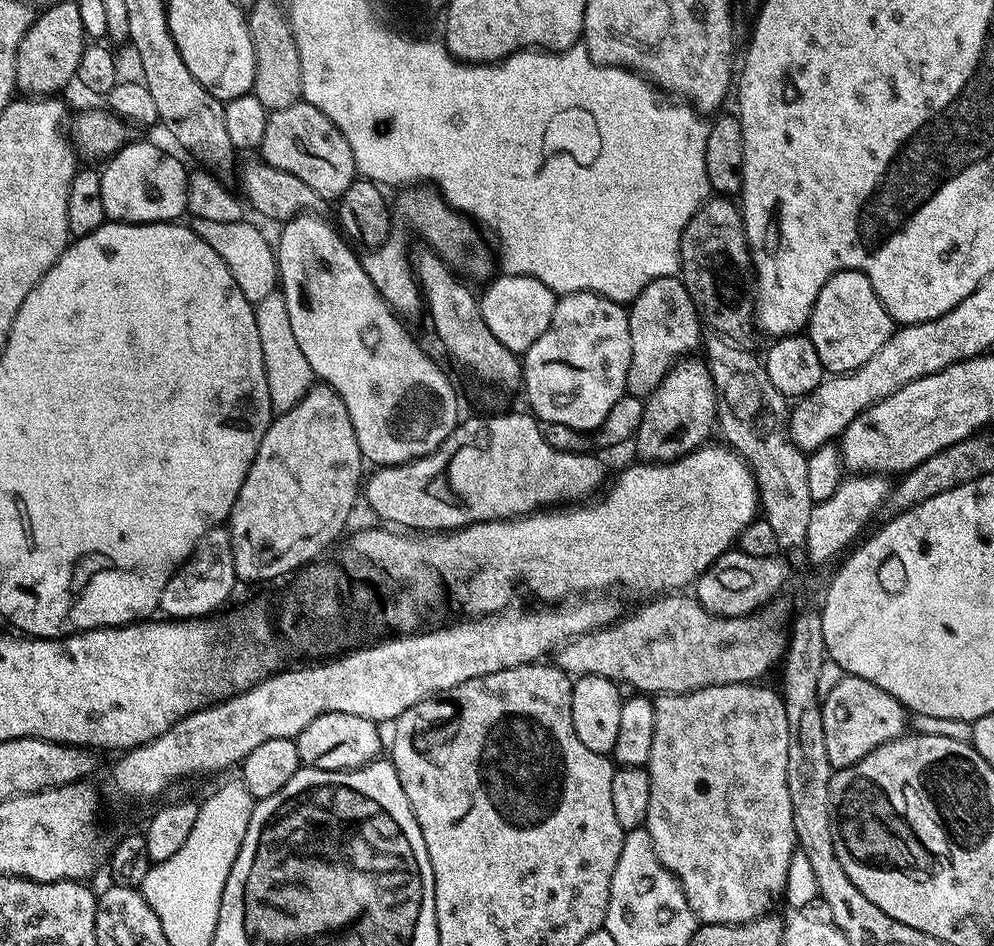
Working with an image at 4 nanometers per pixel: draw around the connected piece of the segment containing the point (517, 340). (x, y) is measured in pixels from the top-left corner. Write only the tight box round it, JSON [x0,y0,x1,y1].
[479,274,558,354]

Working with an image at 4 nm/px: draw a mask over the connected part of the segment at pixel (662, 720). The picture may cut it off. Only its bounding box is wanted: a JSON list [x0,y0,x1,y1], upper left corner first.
[646,683,798,924]

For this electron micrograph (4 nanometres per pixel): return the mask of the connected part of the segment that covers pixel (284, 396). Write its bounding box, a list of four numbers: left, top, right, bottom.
[255,291,314,413]

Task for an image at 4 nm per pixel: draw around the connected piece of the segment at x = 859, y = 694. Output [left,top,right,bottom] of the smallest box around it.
[822,676,910,770]

